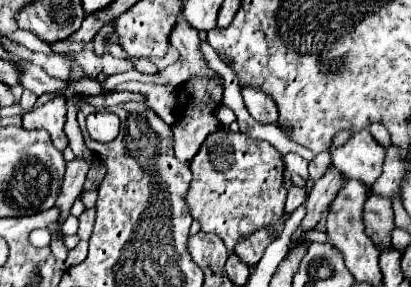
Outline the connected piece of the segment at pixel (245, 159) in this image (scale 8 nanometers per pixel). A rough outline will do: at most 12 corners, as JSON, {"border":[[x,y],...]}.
{"border":[[211,133],[187,205],[231,251],[283,233],[283,157],[245,133]]}

